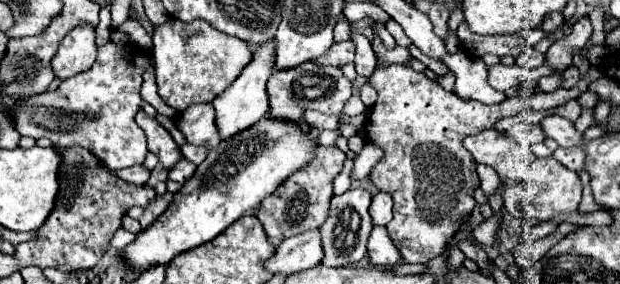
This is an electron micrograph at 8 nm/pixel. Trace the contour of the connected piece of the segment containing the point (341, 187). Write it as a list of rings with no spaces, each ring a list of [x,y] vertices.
[[[348,159],[348,173],[340,173],[336,179],[334,179],[334,193],[344,193],[350,189],[350,169],[352,169],[352,161]]]

